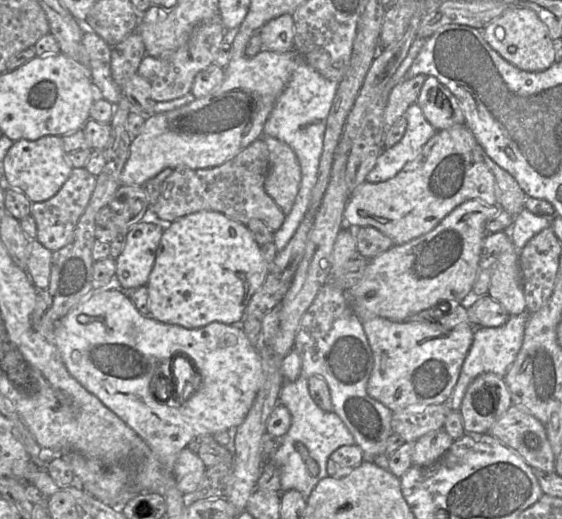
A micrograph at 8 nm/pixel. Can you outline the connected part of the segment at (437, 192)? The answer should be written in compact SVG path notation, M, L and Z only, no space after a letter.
M465 125L440 130L423 146L417 157L408 162L393 178L379 183L363 182L351 193L344 210L344 222L349 228L373 227L389 237L394 246L406 244L431 232L456 207L469 200L497 206L495 177L484 161L485 152Z

